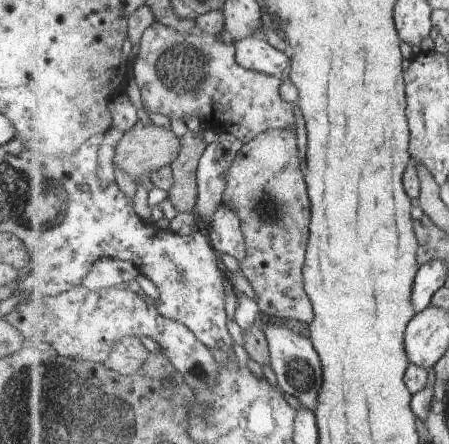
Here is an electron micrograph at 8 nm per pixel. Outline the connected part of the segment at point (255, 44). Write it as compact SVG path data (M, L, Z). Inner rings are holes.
M251 36L235 41L236 59L246 69L253 69L278 77L291 69L291 59L286 49L279 49L269 41Z

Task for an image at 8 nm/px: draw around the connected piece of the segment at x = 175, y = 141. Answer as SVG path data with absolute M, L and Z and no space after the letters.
M145 125L142 128L133 128L125 134L117 144L113 157L115 168L126 170L133 176L143 176L161 170L173 164L182 151L182 137L177 136L170 128L158 125Z

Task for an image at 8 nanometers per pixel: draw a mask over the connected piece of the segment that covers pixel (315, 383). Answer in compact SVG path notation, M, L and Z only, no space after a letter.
M264 324L263 330L270 348L270 365L276 374L277 384L283 392L301 401L301 408L315 410L318 394L322 389L324 372L322 360L310 337L301 336L290 329L289 324Z

